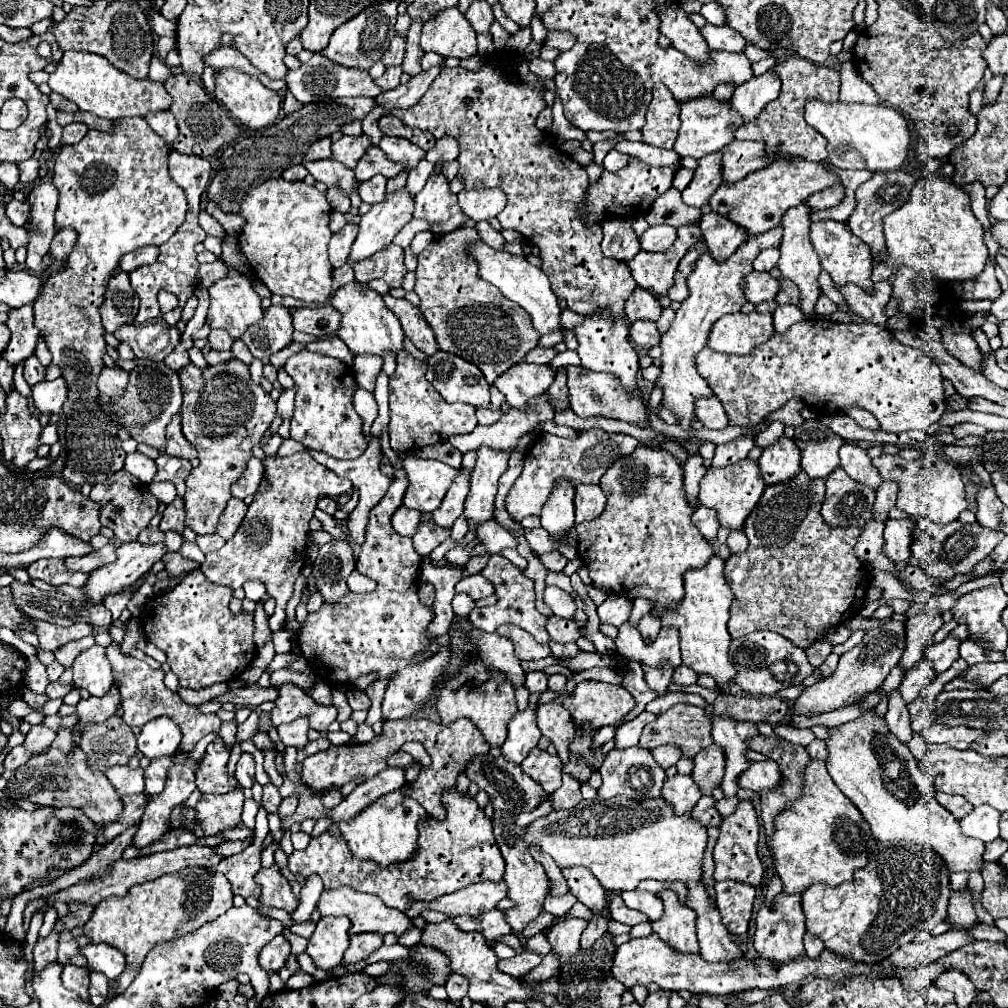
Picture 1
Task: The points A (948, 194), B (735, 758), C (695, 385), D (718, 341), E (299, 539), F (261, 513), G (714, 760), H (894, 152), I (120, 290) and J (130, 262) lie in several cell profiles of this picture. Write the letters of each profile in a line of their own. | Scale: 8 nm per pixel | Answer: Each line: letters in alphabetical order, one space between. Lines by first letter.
A
B
C
D
E F
G
H
I
J

